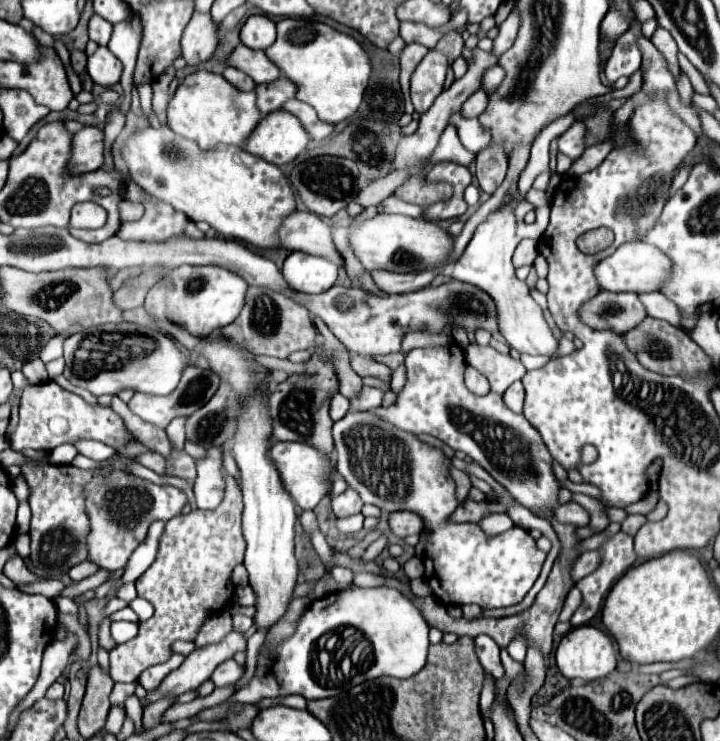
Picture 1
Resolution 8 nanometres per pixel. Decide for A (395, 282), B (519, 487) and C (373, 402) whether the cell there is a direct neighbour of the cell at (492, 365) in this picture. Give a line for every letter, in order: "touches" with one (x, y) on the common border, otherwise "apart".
A: apart
B: touches (464, 357)
C: apart

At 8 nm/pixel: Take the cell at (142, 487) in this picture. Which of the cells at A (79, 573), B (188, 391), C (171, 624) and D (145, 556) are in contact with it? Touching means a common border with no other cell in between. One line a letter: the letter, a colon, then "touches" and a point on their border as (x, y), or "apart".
A: touches (94, 562)
B: apart
C: touches (173, 517)
D: touches (142, 541)

